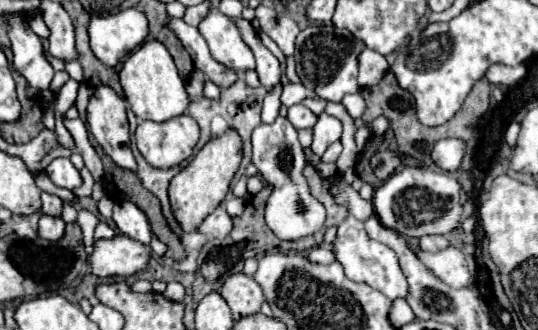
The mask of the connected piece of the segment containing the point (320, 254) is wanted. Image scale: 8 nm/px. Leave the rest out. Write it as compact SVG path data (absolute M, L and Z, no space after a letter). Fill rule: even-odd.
M316 246L316 248L312 248L312 250L310 250L308 260L310 260L310 262L318 262L318 264L332 264L332 262L334 262L334 256L332 256L330 248Z

